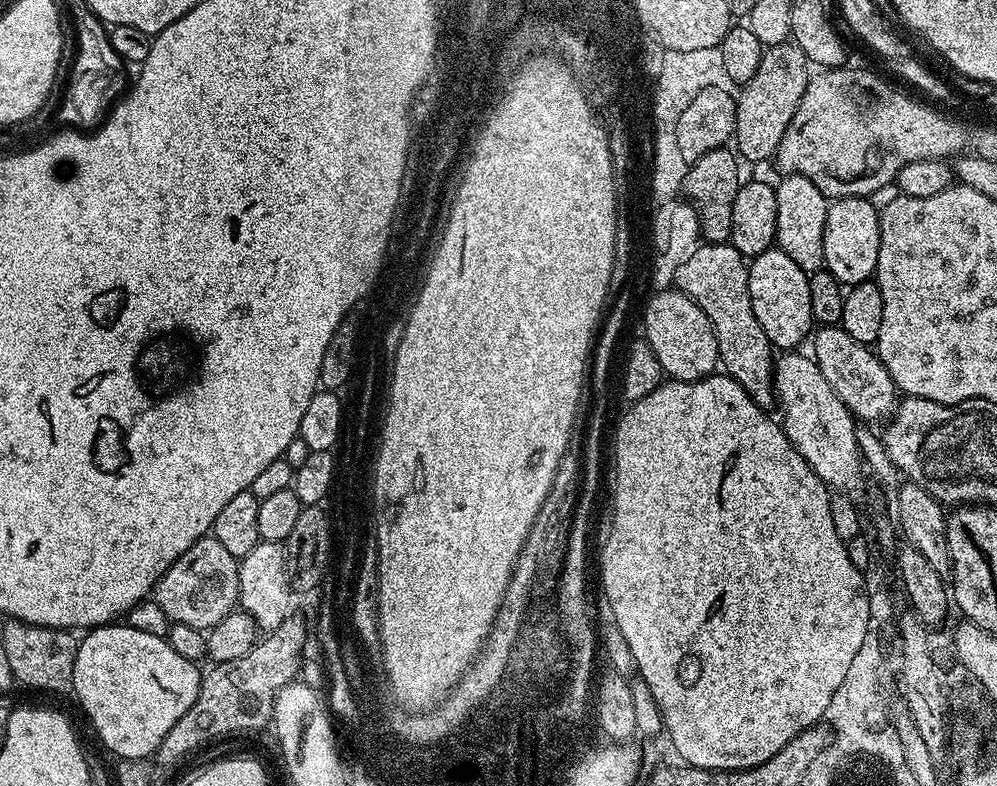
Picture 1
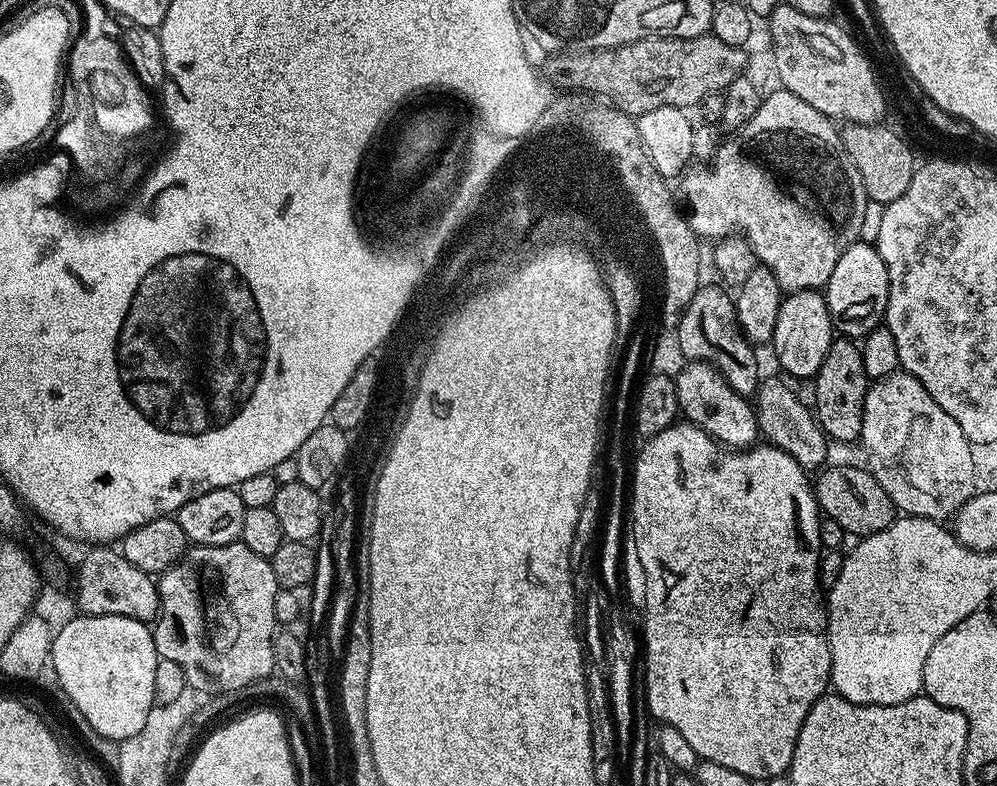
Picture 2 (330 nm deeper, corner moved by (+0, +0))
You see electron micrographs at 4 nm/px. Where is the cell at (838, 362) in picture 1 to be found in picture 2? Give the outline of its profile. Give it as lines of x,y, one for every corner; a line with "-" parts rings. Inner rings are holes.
897,370
881,380
871,381
868,393
864,395
863,408
860,411
861,426
859,443
864,443
864,452
868,455
866,467
874,479
890,494
901,513
910,516
925,516
927,520
939,521
940,516
951,517
954,509
963,507
977,491
976,460
972,452
974,445
962,434
962,426
950,418
930,398
926,386
918,382
910,373

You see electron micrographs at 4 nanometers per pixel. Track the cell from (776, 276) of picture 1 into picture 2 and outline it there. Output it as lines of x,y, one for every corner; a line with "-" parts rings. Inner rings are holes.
801,288
789,292
778,306
778,316
774,322
774,334
770,348
776,351
776,360
794,376
815,377
822,366
822,358
826,358
826,350
830,350
834,339
834,321
828,304
824,301
823,291

